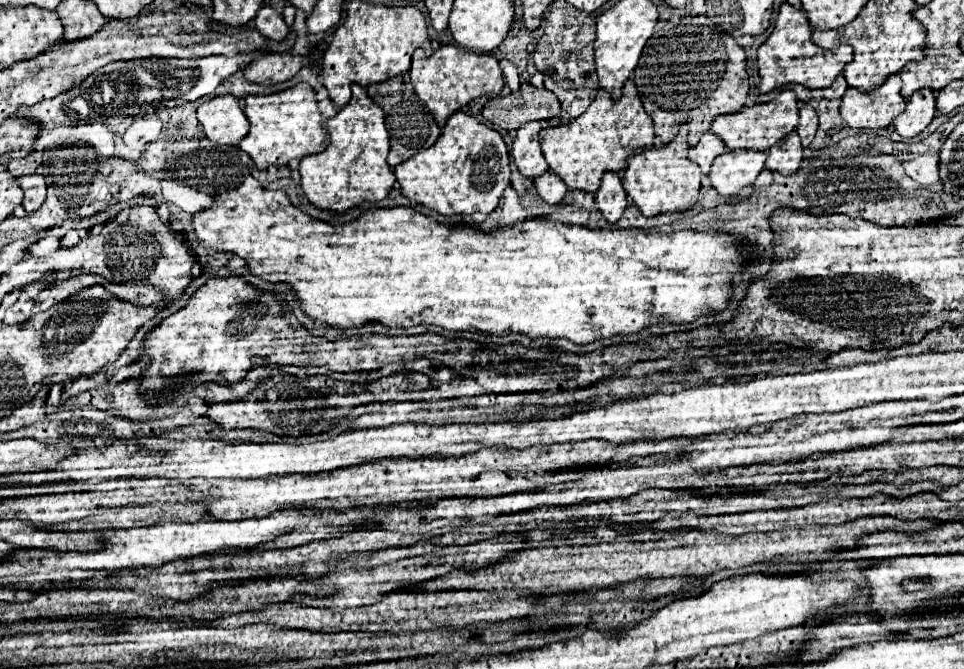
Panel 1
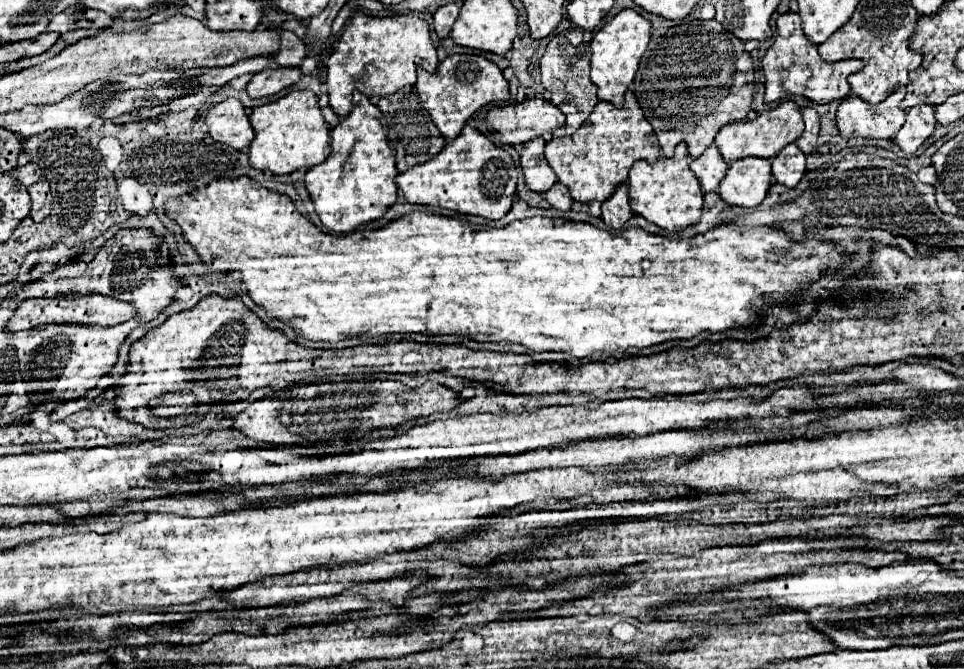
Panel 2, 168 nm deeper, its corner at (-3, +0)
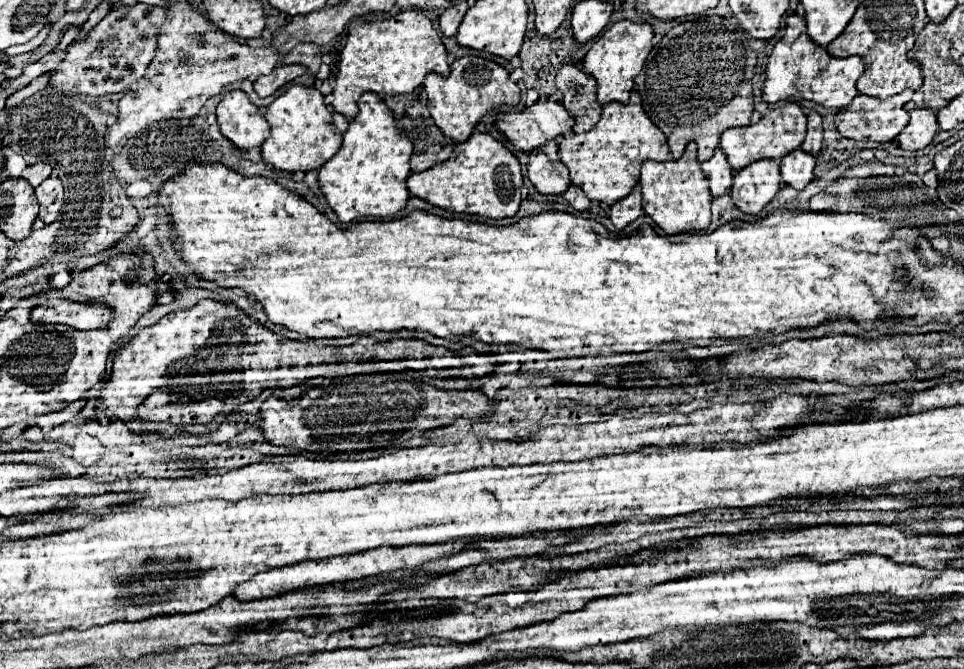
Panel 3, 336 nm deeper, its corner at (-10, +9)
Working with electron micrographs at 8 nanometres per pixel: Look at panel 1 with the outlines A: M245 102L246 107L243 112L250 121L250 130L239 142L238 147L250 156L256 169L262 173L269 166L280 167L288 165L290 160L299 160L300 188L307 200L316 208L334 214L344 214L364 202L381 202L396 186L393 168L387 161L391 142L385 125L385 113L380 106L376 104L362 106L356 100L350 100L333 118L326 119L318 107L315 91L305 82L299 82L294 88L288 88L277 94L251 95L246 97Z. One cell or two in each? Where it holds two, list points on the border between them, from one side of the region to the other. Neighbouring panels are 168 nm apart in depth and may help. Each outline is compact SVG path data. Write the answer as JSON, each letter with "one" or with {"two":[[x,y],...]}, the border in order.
{"A":{"two":[[327,119],[328,145],[321,152],[305,155],[299,160]]}}

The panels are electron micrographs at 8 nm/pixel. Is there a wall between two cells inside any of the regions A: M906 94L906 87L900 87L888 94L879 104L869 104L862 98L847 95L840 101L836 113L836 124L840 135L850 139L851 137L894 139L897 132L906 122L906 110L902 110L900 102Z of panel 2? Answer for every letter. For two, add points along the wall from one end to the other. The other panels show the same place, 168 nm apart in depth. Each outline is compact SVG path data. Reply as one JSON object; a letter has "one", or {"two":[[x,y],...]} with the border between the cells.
{"A":"one"}

